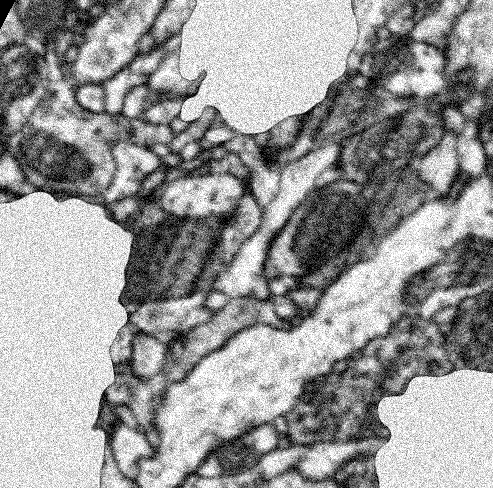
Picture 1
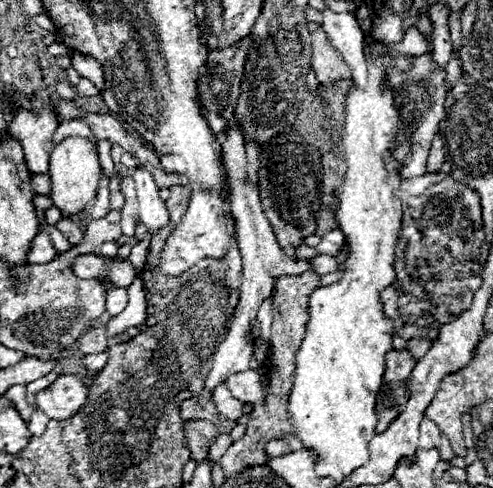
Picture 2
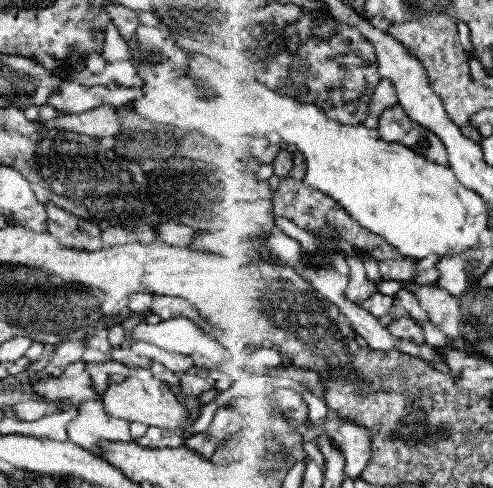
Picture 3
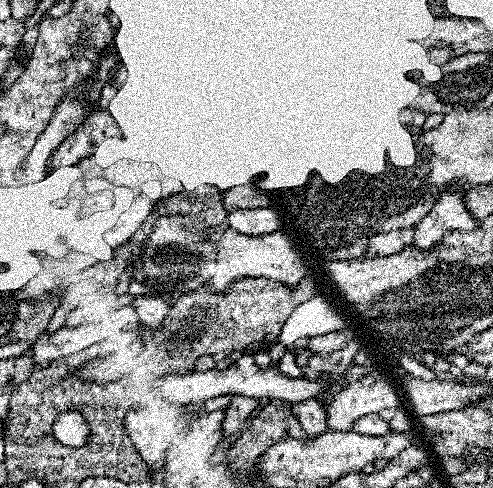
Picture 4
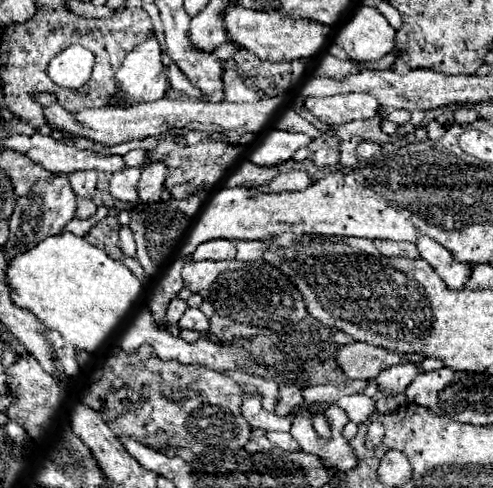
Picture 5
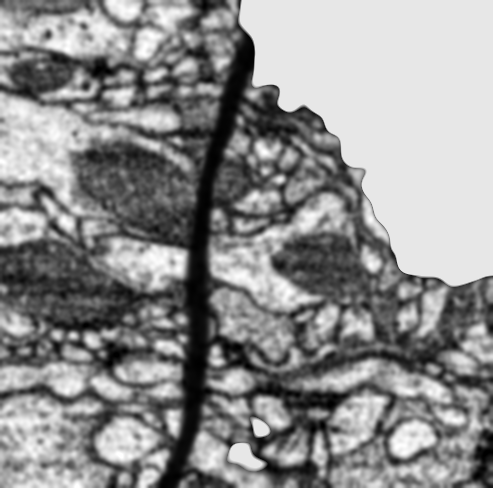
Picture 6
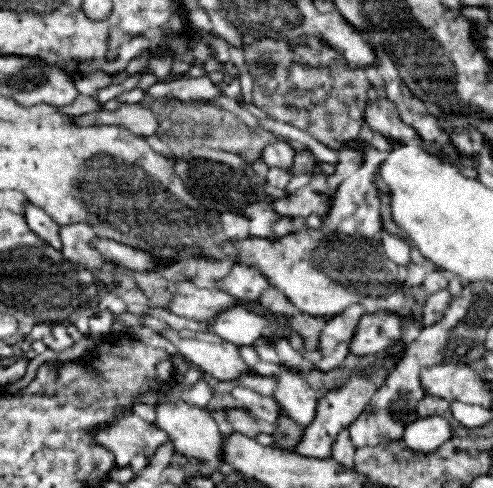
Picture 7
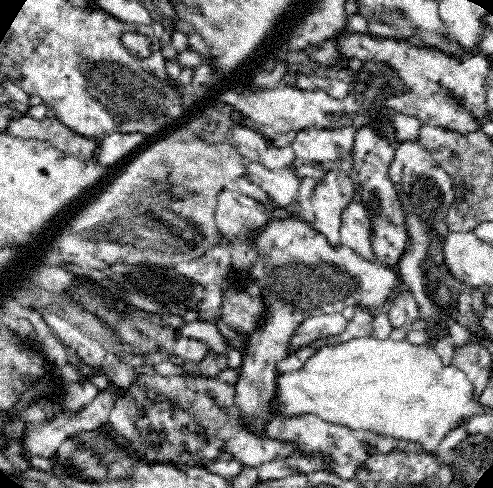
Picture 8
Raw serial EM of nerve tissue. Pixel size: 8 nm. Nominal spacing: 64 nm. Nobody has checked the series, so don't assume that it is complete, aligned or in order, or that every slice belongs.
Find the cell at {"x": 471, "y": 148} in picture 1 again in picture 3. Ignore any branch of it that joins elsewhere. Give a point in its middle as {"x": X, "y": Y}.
{"x": 72, "y": 98}

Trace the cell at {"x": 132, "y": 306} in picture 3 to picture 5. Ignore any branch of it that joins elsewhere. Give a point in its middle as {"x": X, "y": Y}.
{"x": 297, "y": 179}

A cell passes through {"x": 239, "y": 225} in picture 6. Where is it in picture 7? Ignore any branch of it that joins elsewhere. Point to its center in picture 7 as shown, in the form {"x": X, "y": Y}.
{"x": 284, "y": 226}

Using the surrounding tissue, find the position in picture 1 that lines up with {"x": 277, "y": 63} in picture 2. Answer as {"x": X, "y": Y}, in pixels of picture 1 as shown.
{"x": 396, "y": 139}

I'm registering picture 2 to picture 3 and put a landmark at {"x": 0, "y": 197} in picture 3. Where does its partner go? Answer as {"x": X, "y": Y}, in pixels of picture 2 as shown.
{"x": 226, "y": 5}

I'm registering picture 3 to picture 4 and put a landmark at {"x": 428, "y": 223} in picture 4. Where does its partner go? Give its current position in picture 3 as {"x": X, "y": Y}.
{"x": 36, "y": 215}

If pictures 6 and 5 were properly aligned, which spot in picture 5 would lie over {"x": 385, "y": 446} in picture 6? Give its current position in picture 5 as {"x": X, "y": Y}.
{"x": 100, "y": 60}

